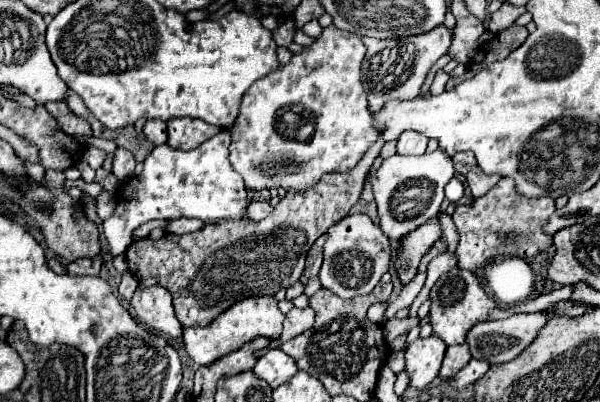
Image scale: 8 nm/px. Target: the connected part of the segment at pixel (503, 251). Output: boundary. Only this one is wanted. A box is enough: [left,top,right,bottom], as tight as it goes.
[453,177,555,271]

